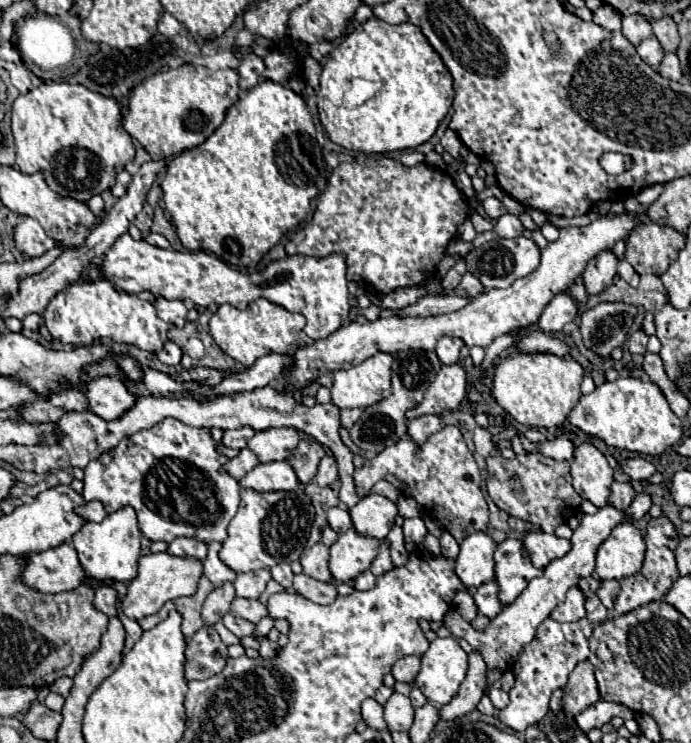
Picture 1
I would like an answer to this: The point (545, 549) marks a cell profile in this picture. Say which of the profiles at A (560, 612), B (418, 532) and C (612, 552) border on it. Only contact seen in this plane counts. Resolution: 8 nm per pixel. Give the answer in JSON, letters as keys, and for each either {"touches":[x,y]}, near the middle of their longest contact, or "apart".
{"A":"apart","B":"apart","C":"apart"}

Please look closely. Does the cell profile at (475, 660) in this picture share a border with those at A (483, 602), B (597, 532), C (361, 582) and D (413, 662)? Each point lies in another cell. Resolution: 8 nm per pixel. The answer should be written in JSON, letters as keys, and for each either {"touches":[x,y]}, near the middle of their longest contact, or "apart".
{"A":"apart","B":{"touches":[482,656]},"C":"apart","D":"apart"}

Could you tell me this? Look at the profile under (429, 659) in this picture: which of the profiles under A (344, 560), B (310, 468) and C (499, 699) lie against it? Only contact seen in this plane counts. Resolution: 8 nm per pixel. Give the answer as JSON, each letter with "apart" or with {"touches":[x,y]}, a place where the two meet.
{"A":"apart","B":"apart","C":"apart"}

